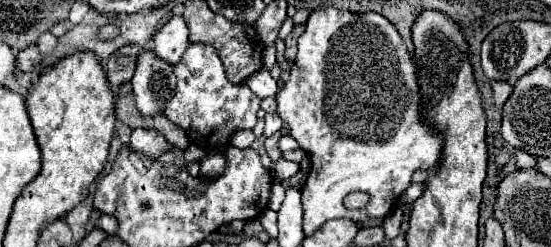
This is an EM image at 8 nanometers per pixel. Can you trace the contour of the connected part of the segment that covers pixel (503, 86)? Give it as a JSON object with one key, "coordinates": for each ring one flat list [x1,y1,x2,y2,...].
{"coordinates":[[498,80,498,82,492,82,492,90,494,90,494,102,496,102,496,106,502,106,508,100,508,96,510,96,512,86,510,86,510,82]]}

